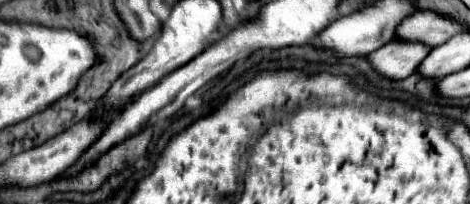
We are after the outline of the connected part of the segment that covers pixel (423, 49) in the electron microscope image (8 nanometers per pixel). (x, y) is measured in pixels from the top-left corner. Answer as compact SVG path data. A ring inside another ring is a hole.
M391 39L379 51L369 53L373 67L389 79L405 79L411 75L419 63L431 53L431 45L409 39Z

